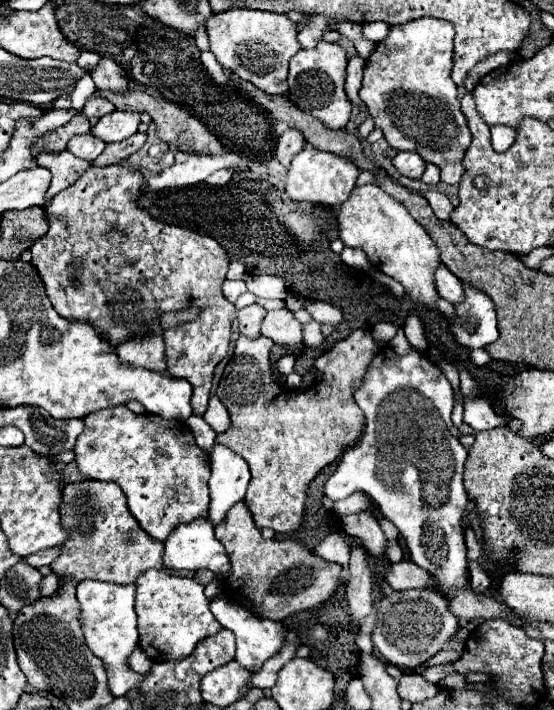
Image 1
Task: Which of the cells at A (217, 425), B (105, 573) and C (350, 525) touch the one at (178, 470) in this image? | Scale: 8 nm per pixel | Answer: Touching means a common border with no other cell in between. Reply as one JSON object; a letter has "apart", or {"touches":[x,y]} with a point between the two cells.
{"A":"apart","B":{"touches":[128,507]},"C":"apart"}

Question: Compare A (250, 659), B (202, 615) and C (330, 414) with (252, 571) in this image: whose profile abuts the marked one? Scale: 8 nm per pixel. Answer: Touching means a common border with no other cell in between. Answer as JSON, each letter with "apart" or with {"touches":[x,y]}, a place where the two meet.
{"A":{"touches":[255,614]},"B":"apart","C":{"touches":[251,515]}}

